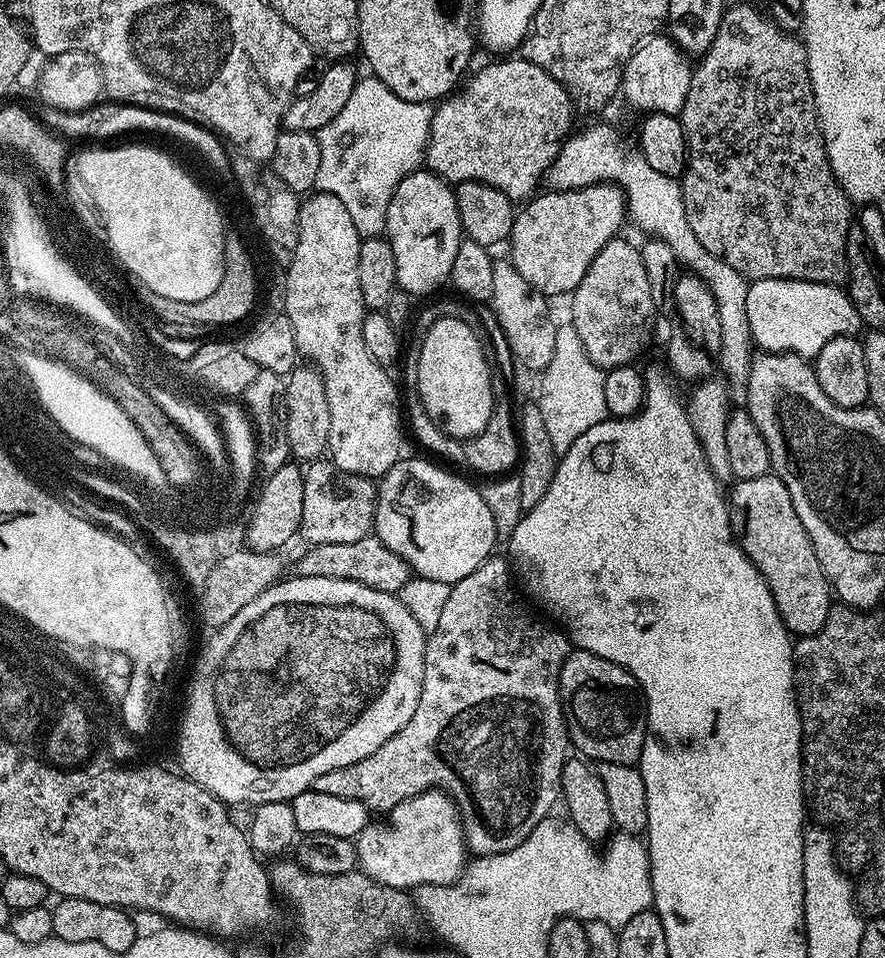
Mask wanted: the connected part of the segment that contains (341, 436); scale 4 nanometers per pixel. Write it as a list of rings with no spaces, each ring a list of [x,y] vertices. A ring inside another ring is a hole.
[[[319,190],[313,191],[300,205],[299,234],[293,261],[286,268],[288,277],[284,280],[282,310],[294,326],[300,356],[314,362],[326,382],[326,402],[330,402],[327,455],[332,463],[350,474],[369,478],[385,476],[402,458],[400,443],[404,440],[405,429],[402,427],[402,404],[396,401],[396,384],[388,377],[389,369],[370,358],[370,350],[366,350],[366,342],[362,342],[366,309],[362,302],[362,286],[358,286],[361,234],[346,206],[334,194]]]

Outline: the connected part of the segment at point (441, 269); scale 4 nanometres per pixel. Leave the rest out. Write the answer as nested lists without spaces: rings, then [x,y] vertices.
[[[417,170],[402,178],[398,190],[394,190],[394,198],[390,198],[384,226],[386,238],[394,250],[399,287],[405,288],[413,298],[420,298],[449,283],[454,254],[458,254],[462,239],[456,190],[449,181],[427,170]]]

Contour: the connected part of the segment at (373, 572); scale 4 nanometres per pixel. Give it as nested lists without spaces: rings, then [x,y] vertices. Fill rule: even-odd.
[[[374,534],[358,538],[358,542],[330,542],[314,544],[300,556],[295,575],[306,578],[338,578],[370,586],[374,590],[398,594],[410,578],[410,567],[390,546],[383,544]]]

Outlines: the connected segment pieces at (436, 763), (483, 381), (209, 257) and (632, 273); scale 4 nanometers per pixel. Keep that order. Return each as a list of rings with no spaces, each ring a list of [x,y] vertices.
[[[493,554],[488,557],[486,562],[482,562],[482,566],[478,566],[478,570],[474,570],[474,574],[466,574],[466,578],[462,578],[459,582],[452,585],[450,590],[450,598],[446,598],[446,607],[442,610],[441,617],[438,618],[438,626],[434,626],[432,632],[426,636],[426,654],[424,655],[424,677],[422,678],[422,694],[418,698],[418,710],[414,710],[414,718],[410,718],[410,722],[406,722],[406,726],[402,726],[402,730],[398,730],[398,734],[394,734],[394,738],[390,738],[386,742],[382,742],[382,746],[378,746],[378,750],[374,750],[374,754],[370,754],[370,758],[362,758],[362,762],[354,762],[345,768],[335,768],[328,771],[326,774],[321,774],[319,778],[314,778],[311,786],[311,791],[321,792],[322,794],[335,794],[337,798],[350,798],[362,802],[373,813],[381,812],[387,814],[391,812],[394,806],[398,806],[398,802],[414,798],[418,794],[429,790],[439,790],[448,793],[454,803],[456,810],[460,814],[460,823],[464,825],[464,843],[468,846],[469,853],[476,856],[489,856],[490,854],[502,854],[506,850],[514,850],[514,846],[522,846],[522,842],[526,842],[526,838],[530,834],[530,830],[534,830],[534,826],[538,826],[538,822],[542,822],[549,815],[548,812],[561,799],[562,793],[560,790],[560,779],[562,778],[562,766],[564,761],[570,756],[570,741],[568,739],[568,723],[564,720],[564,707],[560,701],[560,671],[566,662],[570,651],[570,641],[559,627],[551,628],[544,620],[539,620],[538,617],[532,616],[532,612],[516,597],[516,588],[512,585],[512,576],[514,580],[514,572],[510,567],[509,561],[499,554]]]
[[[457,316],[435,317],[437,320],[424,332],[424,341],[420,344],[420,353],[416,356],[416,380],[414,386],[422,398],[422,406],[426,406],[426,414],[434,418],[438,427],[454,439],[467,442],[472,436],[486,428],[492,413],[492,378],[494,370],[486,362],[486,354],[470,326]]]
[[[124,144],[121,148],[104,148],[108,146],[94,146],[98,148],[88,148],[80,156],[76,168],[80,171],[79,181],[88,188],[92,201],[96,203],[96,210],[99,219],[104,224],[104,232],[108,235],[108,244],[112,247],[111,255],[124,263],[124,268],[128,272],[133,272],[145,285],[147,291],[154,294],[162,294],[162,298],[178,298],[178,302],[198,302],[202,298],[207,298],[209,294],[214,294],[222,282],[224,273],[224,238],[226,227],[224,228],[224,216],[220,213],[218,205],[212,201],[212,196],[183,168],[180,164],[175,164],[164,152],[159,152],[156,148],[147,148],[144,144]]]
[[[624,239],[610,240],[602,250],[598,250],[598,256],[590,262],[590,270],[586,270],[586,276],[570,296],[570,322],[578,330],[578,338],[582,338],[586,354],[590,354],[593,362],[605,370],[635,361],[635,356],[648,340],[648,323],[654,311],[640,249]]]

